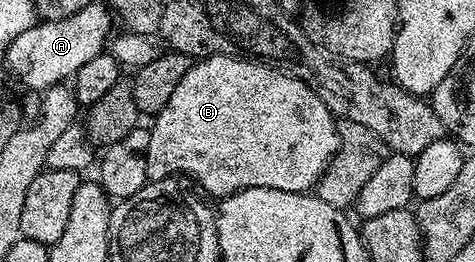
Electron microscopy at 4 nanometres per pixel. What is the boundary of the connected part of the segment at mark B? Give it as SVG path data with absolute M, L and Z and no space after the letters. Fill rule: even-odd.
M206 56L190 63L187 74L183 74L179 86L175 86L167 106L163 106L163 110L158 112L152 121L149 128L149 145L147 146L147 174L150 181L166 180L169 176L177 176L178 174L193 182L198 180L211 195L217 196L216 198L224 198L248 188L309 192L316 189L318 180L324 176L325 171L329 168L329 163L340 151L341 133L338 121L331 109L302 80L296 80L294 76L290 76L288 72L282 72L278 67L258 62L252 58Z

